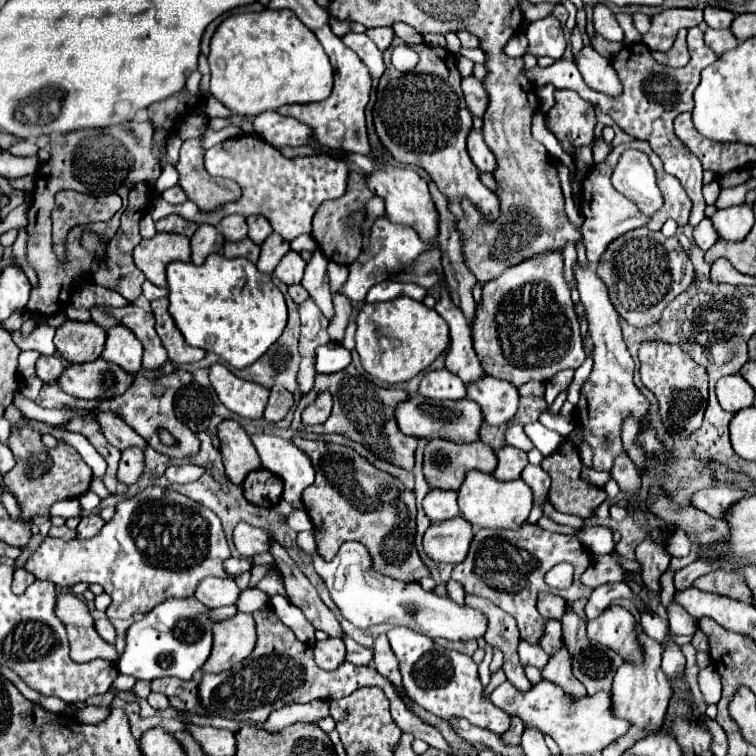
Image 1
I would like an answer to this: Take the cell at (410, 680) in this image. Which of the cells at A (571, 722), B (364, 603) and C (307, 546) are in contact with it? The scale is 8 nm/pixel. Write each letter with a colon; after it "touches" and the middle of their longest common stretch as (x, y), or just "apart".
A: touches (498, 706)
B: touches (415, 630)
C: apart

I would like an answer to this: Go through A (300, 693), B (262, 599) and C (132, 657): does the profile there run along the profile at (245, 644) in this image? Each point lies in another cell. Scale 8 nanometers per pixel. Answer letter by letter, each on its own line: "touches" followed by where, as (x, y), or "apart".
A: touches (245, 657)
B: touches (244, 612)
C: touches (211, 647)

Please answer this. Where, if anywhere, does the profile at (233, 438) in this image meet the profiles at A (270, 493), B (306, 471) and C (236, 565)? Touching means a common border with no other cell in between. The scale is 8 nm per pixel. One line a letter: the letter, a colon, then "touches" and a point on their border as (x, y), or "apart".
A: touches (249, 473)
B: touches (256, 450)
C: apart

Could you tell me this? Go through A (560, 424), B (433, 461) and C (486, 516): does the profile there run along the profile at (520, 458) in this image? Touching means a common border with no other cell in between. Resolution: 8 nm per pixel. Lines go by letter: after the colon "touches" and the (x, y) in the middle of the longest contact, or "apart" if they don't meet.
A: apart
B: touches (497, 462)
C: touches (504, 480)

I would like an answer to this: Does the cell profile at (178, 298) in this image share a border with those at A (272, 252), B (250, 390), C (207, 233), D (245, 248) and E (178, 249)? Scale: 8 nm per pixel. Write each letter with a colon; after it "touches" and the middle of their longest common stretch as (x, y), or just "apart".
A: touches (261, 271)
B: touches (226, 365)
C: touches (205, 259)
D: touches (237, 257)
E: touches (168, 264)

